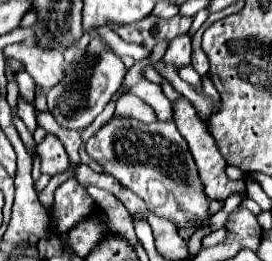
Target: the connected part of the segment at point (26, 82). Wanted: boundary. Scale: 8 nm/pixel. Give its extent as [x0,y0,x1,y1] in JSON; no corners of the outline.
[16,68,36,108]

